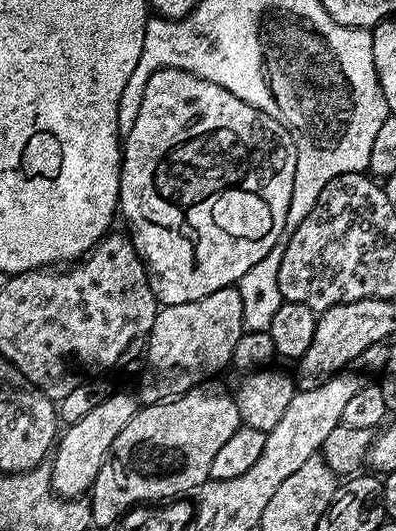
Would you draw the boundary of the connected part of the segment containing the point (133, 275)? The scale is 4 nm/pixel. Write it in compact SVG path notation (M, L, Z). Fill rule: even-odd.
M162 67L157 70L147 80L140 93L142 93L141 104L137 107L137 117L126 141L125 138L123 141L120 193L118 195L118 212L125 219L131 244L123 244L113 257L120 273L120 280L126 286L136 286L141 283L139 281L143 277L143 265L139 261L139 257L145 262L146 269L149 270L150 279L147 281L147 287L153 291L154 296L166 307L183 305L191 301L199 301L224 287L240 284L247 269L259 265L259 261L263 261L263 257L267 257L267 253L271 253L278 246L277 238L280 237L281 230L287 227L288 205L291 201L292 183L295 181L299 143L294 132L281 119L273 118L267 113L253 108L239 97L233 96L227 88L213 84L207 79L197 78L191 72L179 68Z

